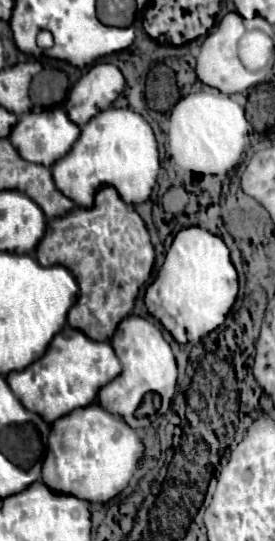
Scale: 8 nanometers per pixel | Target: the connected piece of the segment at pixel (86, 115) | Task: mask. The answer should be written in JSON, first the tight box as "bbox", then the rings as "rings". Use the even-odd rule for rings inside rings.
{"bbox":[66,64,124,126],"rings":[[[96,64],[70,90],[66,112],[70,120],[84,126],[98,112],[112,106],[124,90],[124,76],[114,64]]]}

